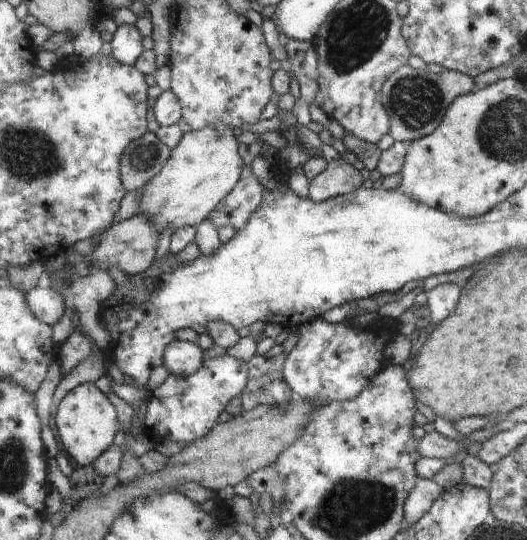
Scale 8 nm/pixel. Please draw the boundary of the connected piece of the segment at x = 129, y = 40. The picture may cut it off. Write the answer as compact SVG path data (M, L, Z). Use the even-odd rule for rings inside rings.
M141 24L118 26L110 42L112 57L126 63L127 66L134 66L136 60L142 55L142 51L144 51L139 28L141 28Z

